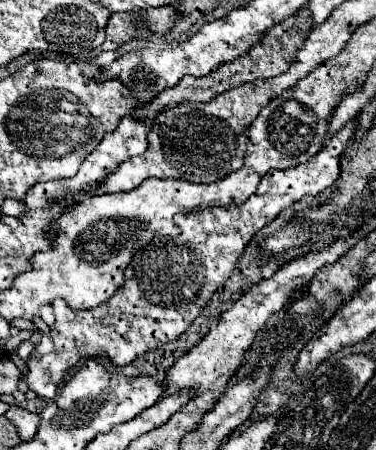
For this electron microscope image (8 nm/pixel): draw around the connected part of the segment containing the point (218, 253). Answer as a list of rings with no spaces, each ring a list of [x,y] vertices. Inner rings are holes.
[[[351,122],[343,126],[331,136],[323,150],[319,150],[319,154],[303,166],[295,166],[291,170],[269,170],[261,178],[259,190],[241,206],[219,206],[177,214],[175,224],[181,228],[181,234],[175,238],[159,236],[145,248],[137,250],[125,270],[123,286],[97,308],[75,312],[63,300],[55,300],[55,324],[51,326],[55,350],[53,354],[45,354],[41,358],[31,356],[31,372],[25,376],[29,388],[41,398],[55,398],[61,382],[65,382],[85,360],[105,358],[115,366],[127,366],[149,348],[159,348],[177,340],[201,314],[215,290],[231,276],[237,256],[245,250],[255,232],[259,232],[293,202],[307,194],[315,196],[337,182],[341,172],[339,156],[345,142],[353,136],[353,130],[355,122],[353,128]]]

